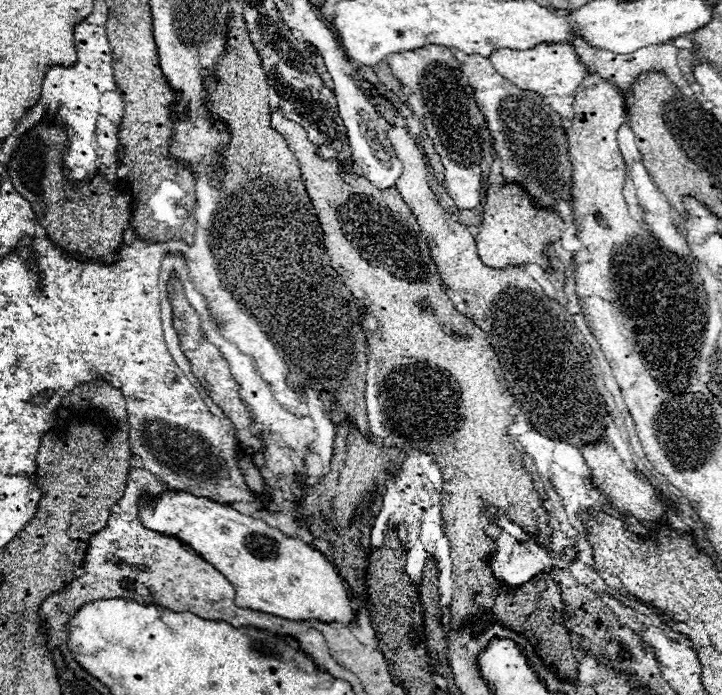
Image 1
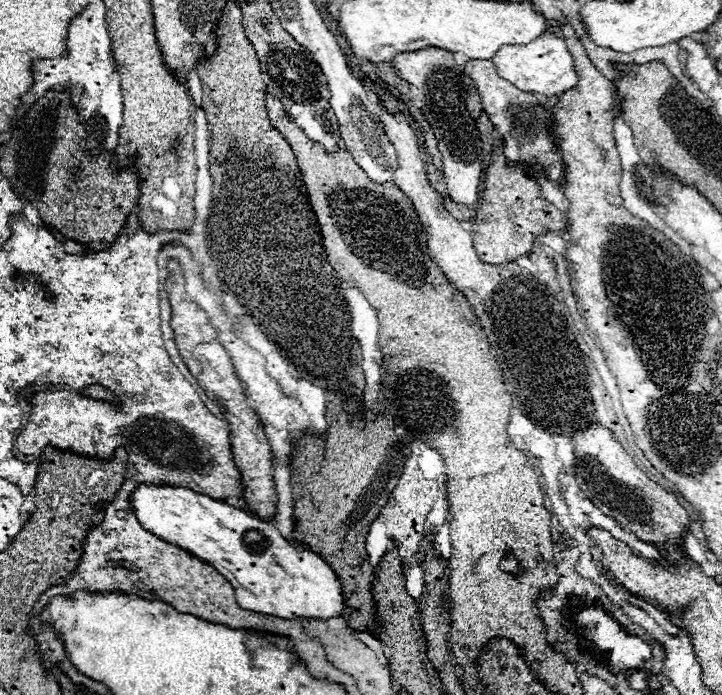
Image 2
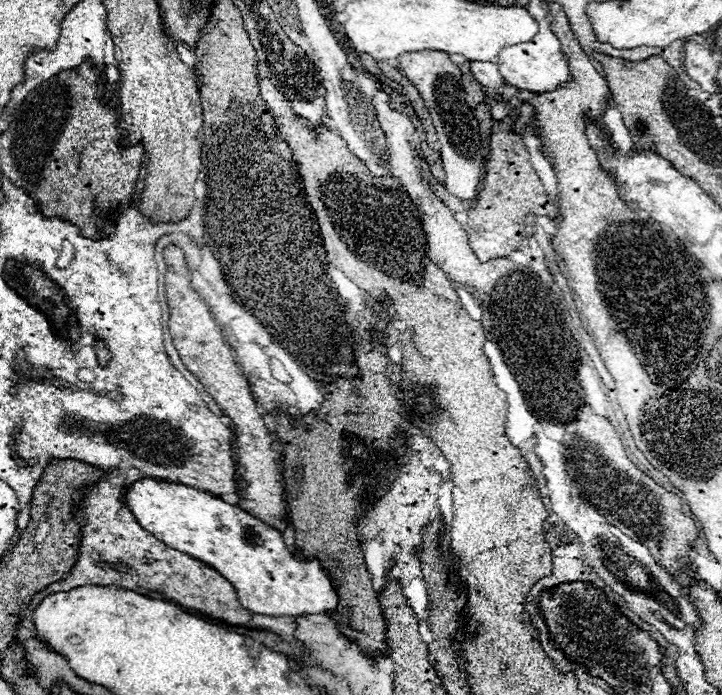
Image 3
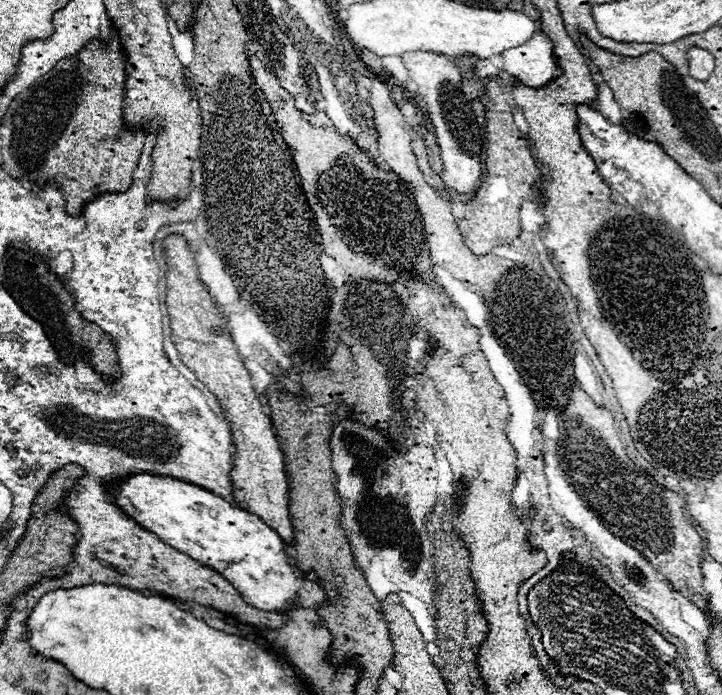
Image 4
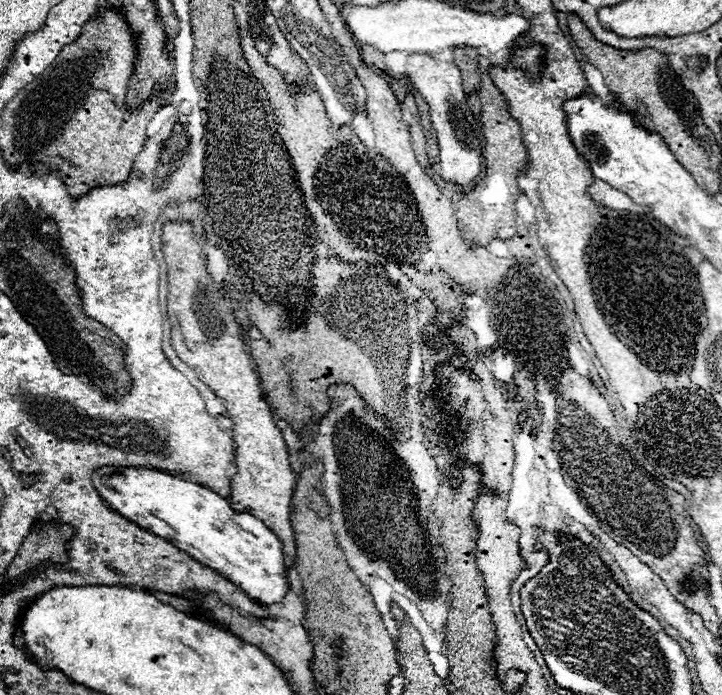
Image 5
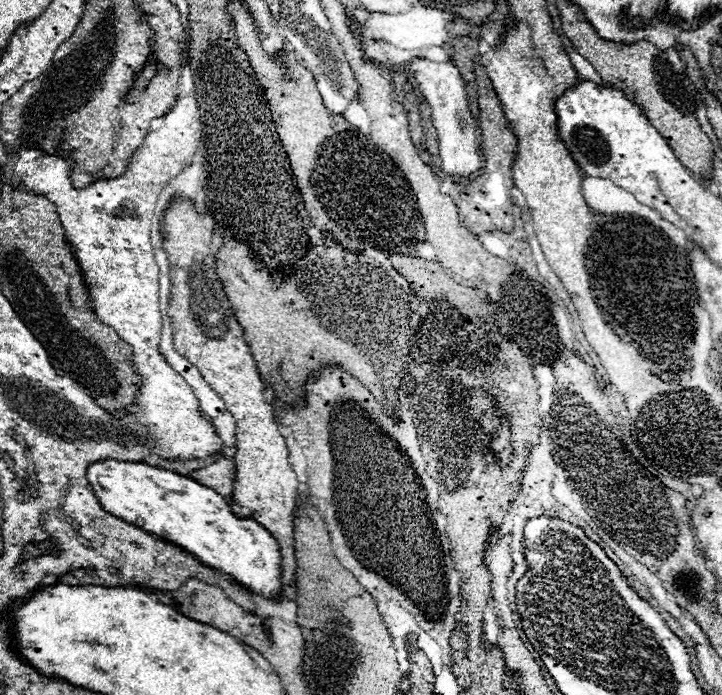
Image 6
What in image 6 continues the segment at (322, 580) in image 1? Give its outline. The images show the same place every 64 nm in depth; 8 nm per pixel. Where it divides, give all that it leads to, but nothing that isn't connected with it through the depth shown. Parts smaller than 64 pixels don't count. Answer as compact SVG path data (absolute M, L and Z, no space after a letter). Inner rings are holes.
M98 460L88 466L86 478L102 508L124 522L194 554L202 564L222 570L272 600L280 592L280 550L276 540L256 520L236 518L226 500L212 488L176 472L144 462Z

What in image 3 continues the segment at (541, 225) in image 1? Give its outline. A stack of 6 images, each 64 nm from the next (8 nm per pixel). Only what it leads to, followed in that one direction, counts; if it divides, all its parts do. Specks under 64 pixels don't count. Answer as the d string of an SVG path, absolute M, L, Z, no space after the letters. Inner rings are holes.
M510 116L498 122L498 132L492 132L490 140L490 158L484 168L484 182L468 210L468 222L462 226L468 234L470 248L480 260L504 258L508 252L518 250L518 242L526 238L524 214L542 214L552 220L558 214L554 202L544 194L542 182L530 164L522 138L512 132Z

